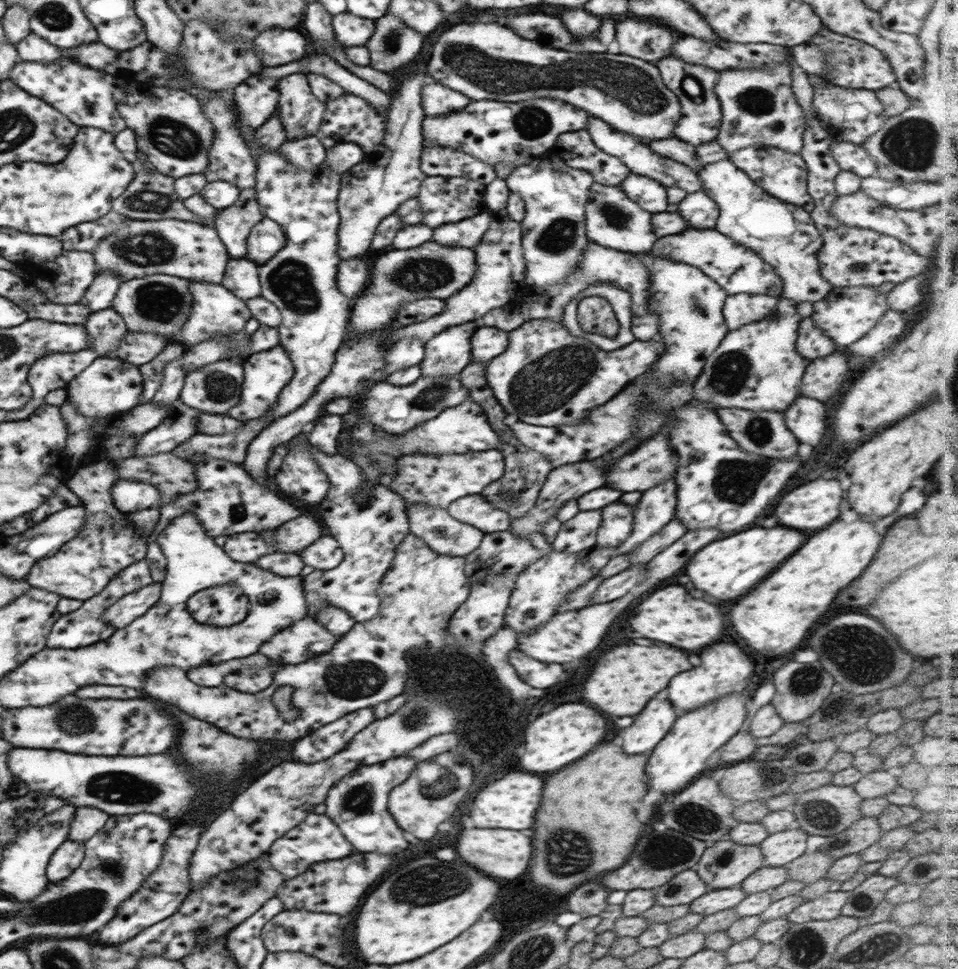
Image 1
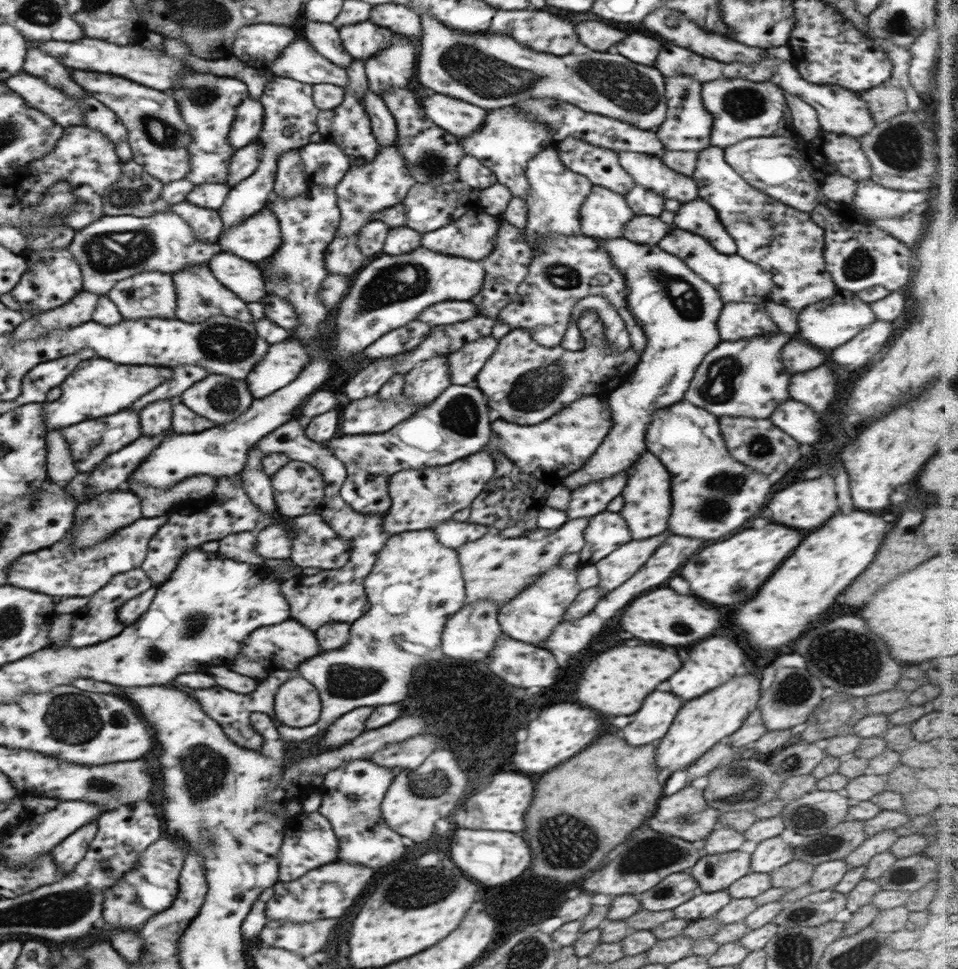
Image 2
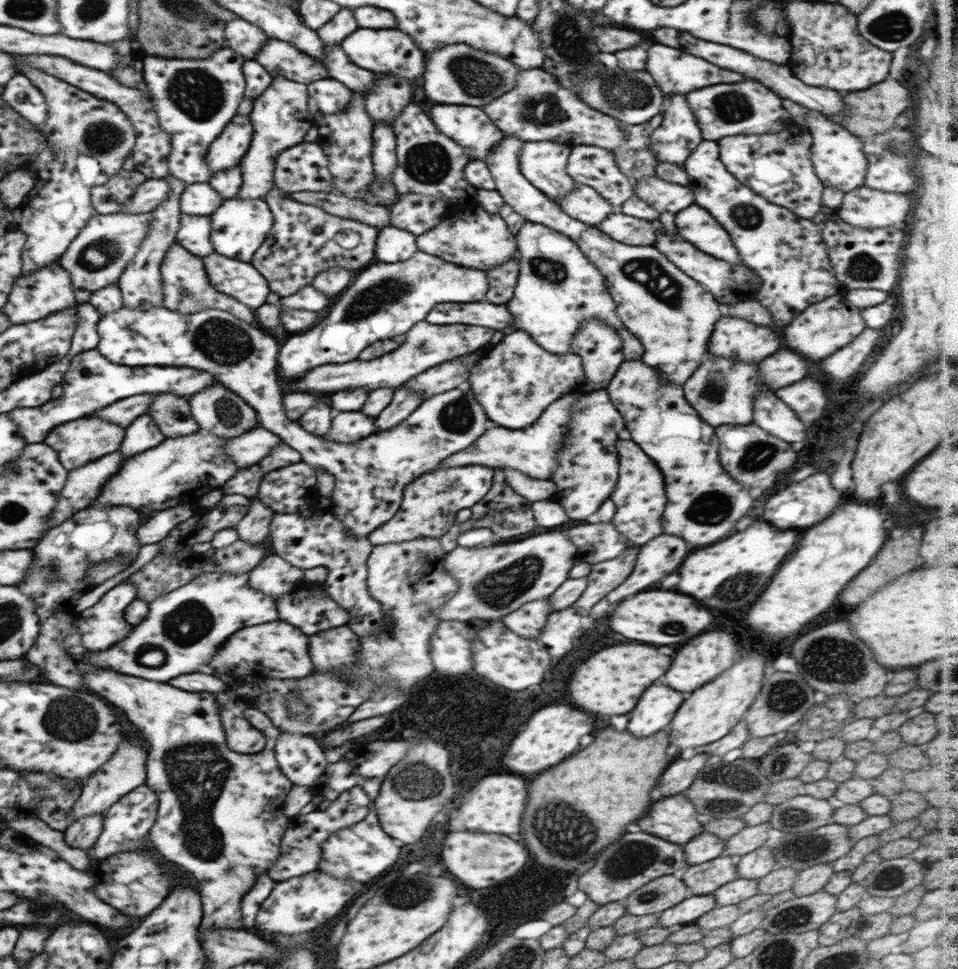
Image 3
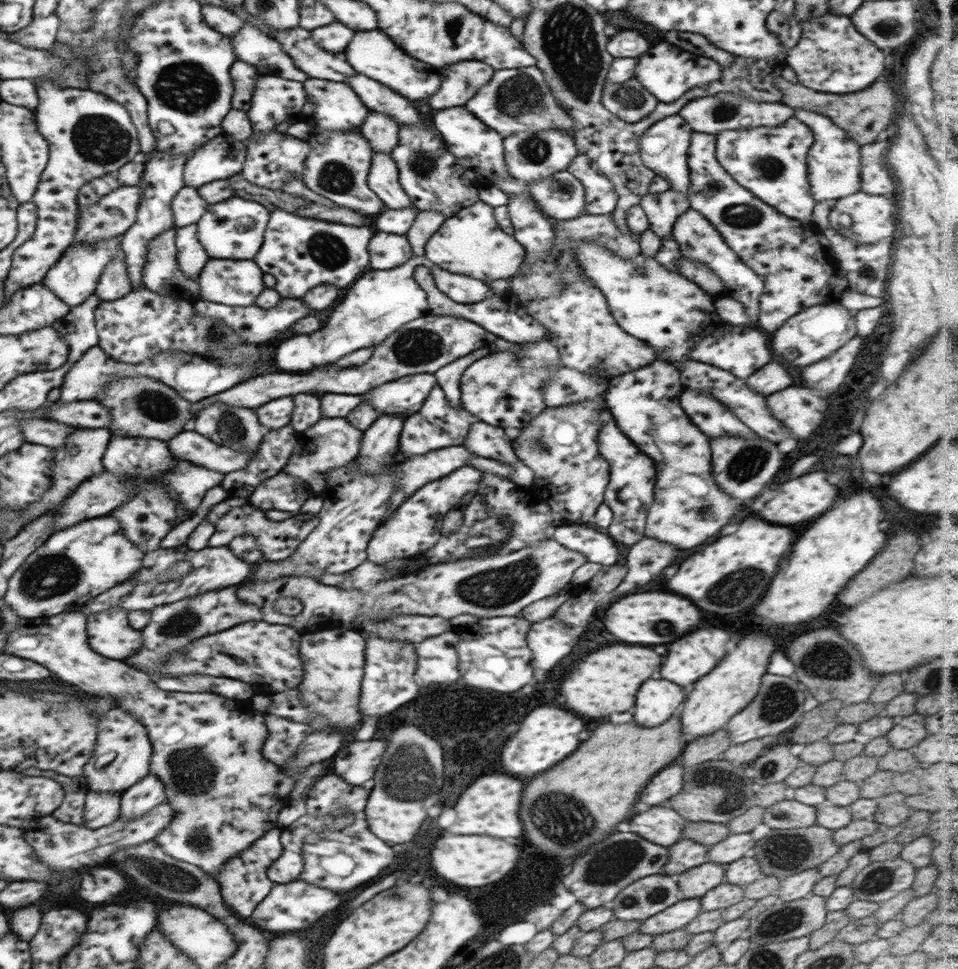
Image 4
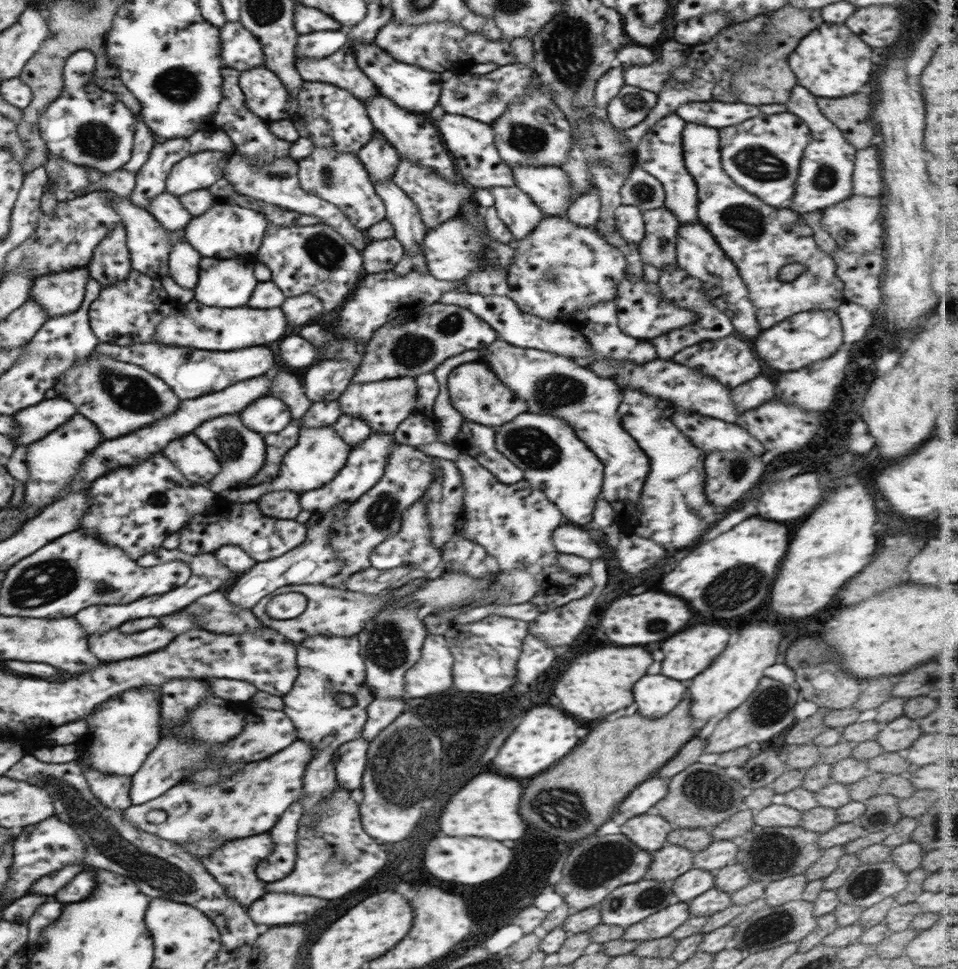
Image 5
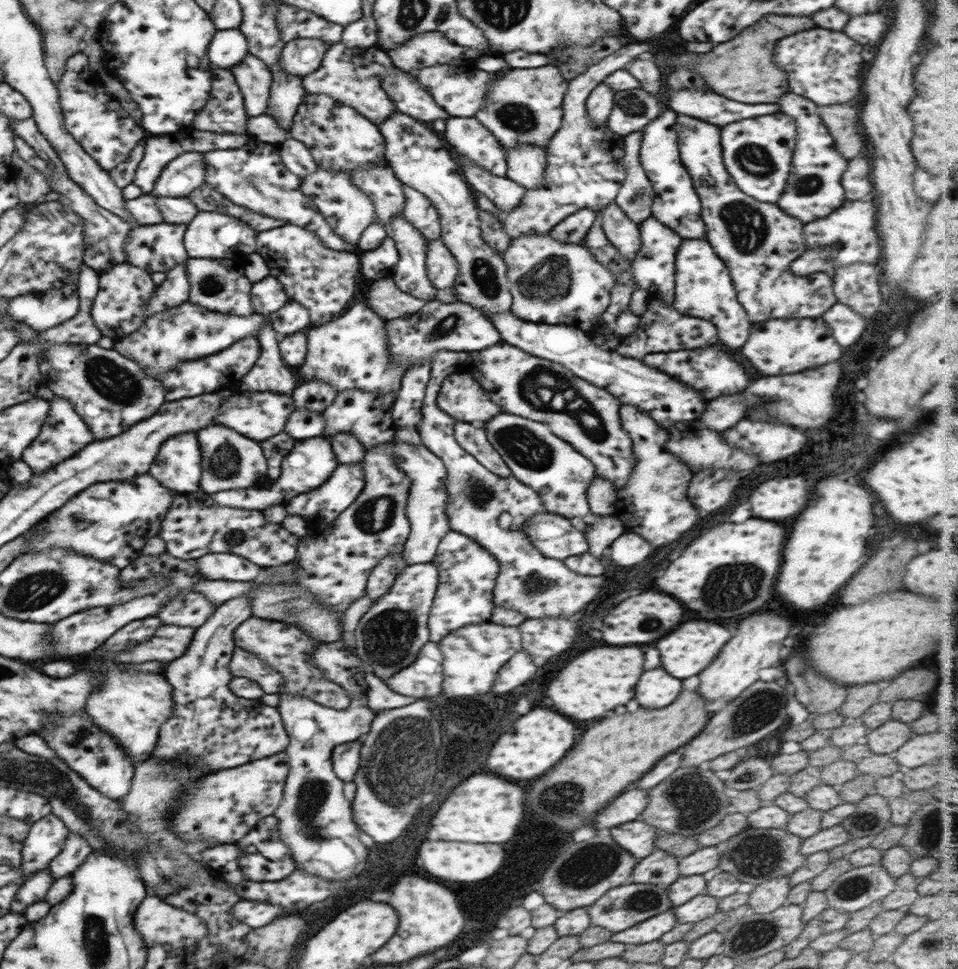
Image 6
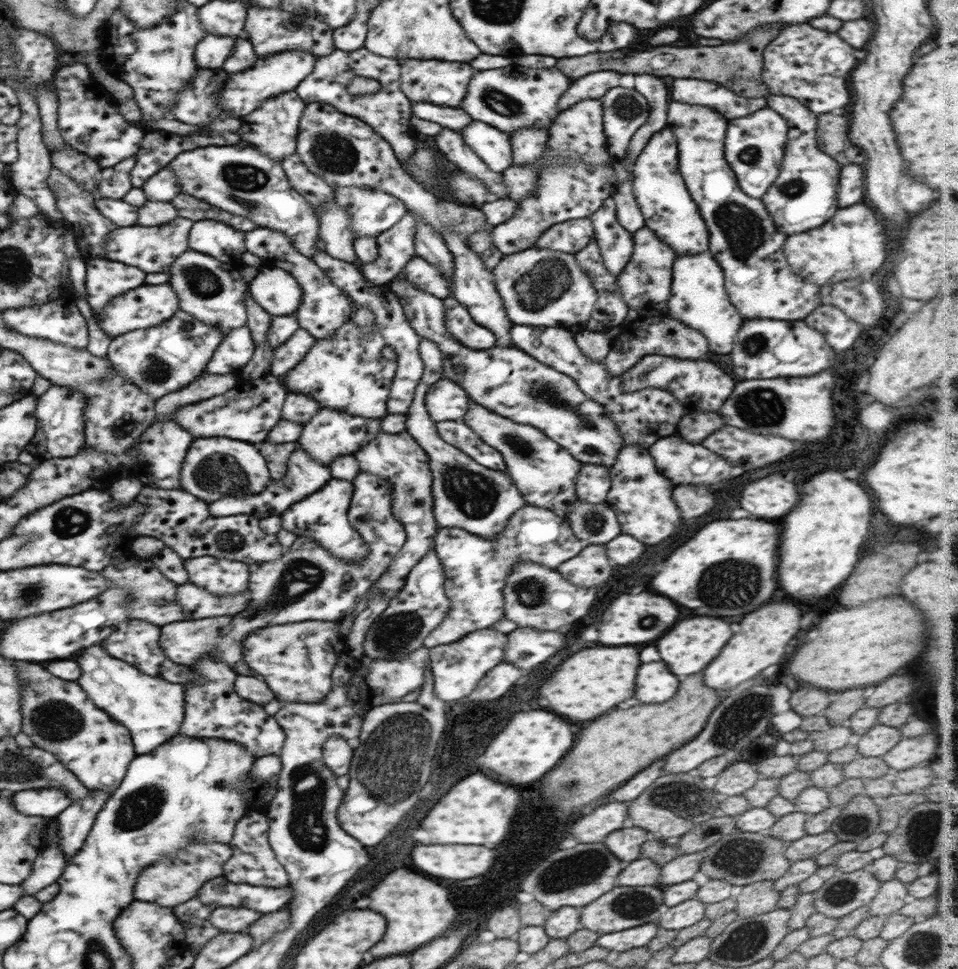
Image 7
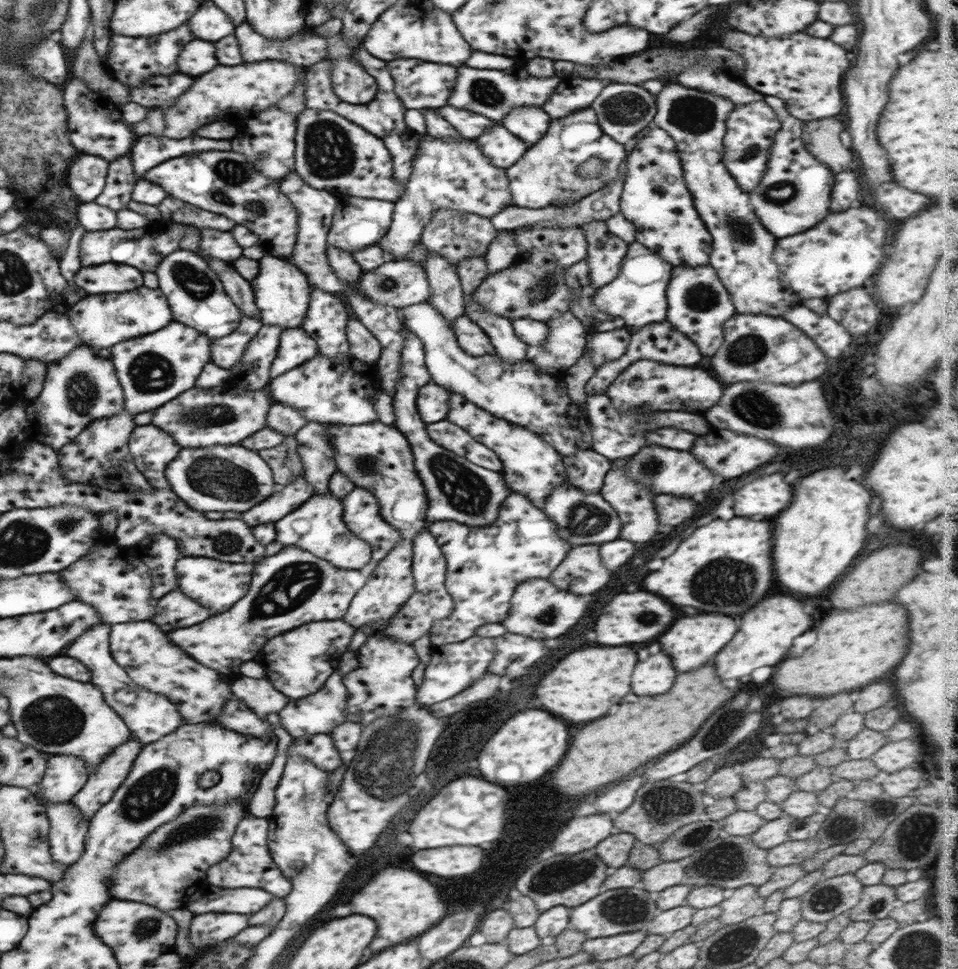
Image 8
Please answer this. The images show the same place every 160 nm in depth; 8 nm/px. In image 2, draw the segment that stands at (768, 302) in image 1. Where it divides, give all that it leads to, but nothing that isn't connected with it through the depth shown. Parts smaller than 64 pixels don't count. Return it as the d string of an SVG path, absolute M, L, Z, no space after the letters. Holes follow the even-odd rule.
M729 302L721 310L717 327L721 342L736 342L742 338L773 334L779 330L767 315L765 303ZM754 330L762 330L762 332L754 332Z

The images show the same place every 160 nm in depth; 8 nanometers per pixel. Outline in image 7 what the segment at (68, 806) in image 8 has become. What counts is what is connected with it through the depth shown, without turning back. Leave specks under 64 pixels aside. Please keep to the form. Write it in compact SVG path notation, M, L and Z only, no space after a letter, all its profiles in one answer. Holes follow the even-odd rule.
M54 839L54 842L34 860L32 873L26 882L22 882L23 895L35 895L42 888L54 884L64 872L64 866L64 852L60 852L60 844Z

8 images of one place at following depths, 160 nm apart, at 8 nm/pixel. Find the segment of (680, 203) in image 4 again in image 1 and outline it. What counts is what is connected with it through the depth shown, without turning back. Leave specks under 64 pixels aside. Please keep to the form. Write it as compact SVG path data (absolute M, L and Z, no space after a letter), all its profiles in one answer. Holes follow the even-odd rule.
M590 115L586 130L590 133L592 142L600 150L618 158L634 174L656 180L665 187L677 186L687 193L700 191L702 189L698 173L694 172L689 166L681 164L680 162L675 162L670 158L660 156L656 151L648 148L647 143L638 140L638 138L631 134L615 130L607 122L600 120L600 118Z

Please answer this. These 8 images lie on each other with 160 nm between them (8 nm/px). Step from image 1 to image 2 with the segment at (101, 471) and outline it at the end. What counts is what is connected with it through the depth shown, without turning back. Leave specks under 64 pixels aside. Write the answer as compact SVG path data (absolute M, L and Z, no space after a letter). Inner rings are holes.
M170 512L154 518L139 518L136 522L115 530L115 533L102 542L83 548L73 546L73 528L65 537L54 543L52 548L43 548L34 553L24 553L11 562L7 570L7 584L18 586L37 593L47 594L59 599L72 596L92 596L106 586L115 574L140 568L147 556L151 538L169 519Z

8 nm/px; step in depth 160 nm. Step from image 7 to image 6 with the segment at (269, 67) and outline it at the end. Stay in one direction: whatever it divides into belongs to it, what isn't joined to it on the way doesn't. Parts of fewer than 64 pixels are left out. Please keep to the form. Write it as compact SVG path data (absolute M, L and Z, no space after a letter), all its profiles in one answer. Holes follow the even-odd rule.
M297 38L287 42L279 56L281 70L294 76L306 76L320 68L329 45L319 38Z

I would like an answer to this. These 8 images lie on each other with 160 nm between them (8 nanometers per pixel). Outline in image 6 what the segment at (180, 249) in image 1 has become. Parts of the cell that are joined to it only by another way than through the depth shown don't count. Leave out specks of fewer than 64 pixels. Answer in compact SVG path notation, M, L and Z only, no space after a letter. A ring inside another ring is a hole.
M68 282L44 292L33 290L10 300L7 313L35 331L54 328L79 311L77 283Z

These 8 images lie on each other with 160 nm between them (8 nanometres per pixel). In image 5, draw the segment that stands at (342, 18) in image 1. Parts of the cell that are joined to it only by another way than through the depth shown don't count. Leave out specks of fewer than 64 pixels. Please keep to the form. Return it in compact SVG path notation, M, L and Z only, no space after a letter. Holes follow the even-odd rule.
M375 42L350 43L355 52L356 62L366 76L374 82L377 92L389 98L394 104L410 113L430 112L438 103L439 94L442 90L440 73L406 64L385 50L382 50Z

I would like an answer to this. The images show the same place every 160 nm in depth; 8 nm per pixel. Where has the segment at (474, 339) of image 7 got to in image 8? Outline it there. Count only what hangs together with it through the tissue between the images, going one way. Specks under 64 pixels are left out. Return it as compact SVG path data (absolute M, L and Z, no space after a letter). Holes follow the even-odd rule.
M466 314L459 316L452 326L455 332L457 343L464 353L482 357L494 355L495 348L491 343L490 337L476 324L469 319Z

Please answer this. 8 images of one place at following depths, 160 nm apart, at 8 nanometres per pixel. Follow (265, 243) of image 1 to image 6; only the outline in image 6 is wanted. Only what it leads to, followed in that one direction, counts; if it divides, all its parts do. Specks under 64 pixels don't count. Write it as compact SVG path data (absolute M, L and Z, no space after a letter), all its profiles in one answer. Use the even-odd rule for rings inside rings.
M198 211L187 224L183 238L189 258L244 260L256 250L256 232L239 218L219 212Z

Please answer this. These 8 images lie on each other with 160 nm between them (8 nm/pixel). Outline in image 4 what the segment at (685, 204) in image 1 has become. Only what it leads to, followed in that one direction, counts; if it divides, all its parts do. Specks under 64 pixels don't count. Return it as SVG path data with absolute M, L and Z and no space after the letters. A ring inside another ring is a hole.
M689 208L676 220L672 229L672 237L678 243L683 258L702 262L720 276L720 280L727 290L724 295L732 300L742 302L748 316L750 316L750 324L756 324L758 322L758 298L760 298L764 288L764 279L750 270L750 267L738 258L738 255L722 240L722 236L714 230L714 226L700 212Z

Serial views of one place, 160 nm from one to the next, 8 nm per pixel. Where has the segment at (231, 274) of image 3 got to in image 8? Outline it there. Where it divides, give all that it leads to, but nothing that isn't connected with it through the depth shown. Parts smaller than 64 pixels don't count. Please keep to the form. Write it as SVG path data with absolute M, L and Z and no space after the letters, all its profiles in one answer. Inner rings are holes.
M175 250L162 259L155 273L159 289L168 298L174 321L184 322L212 340L228 336L236 330L242 312L226 294L217 272L208 266L202 255L190 250Z

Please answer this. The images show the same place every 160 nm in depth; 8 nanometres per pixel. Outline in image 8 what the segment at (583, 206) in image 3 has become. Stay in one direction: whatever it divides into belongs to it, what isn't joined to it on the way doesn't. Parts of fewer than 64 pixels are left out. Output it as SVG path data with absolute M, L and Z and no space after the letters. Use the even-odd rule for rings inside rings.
M527 106L512 109L501 120L500 124L504 125L530 148L546 134L551 121L552 119L542 107Z

